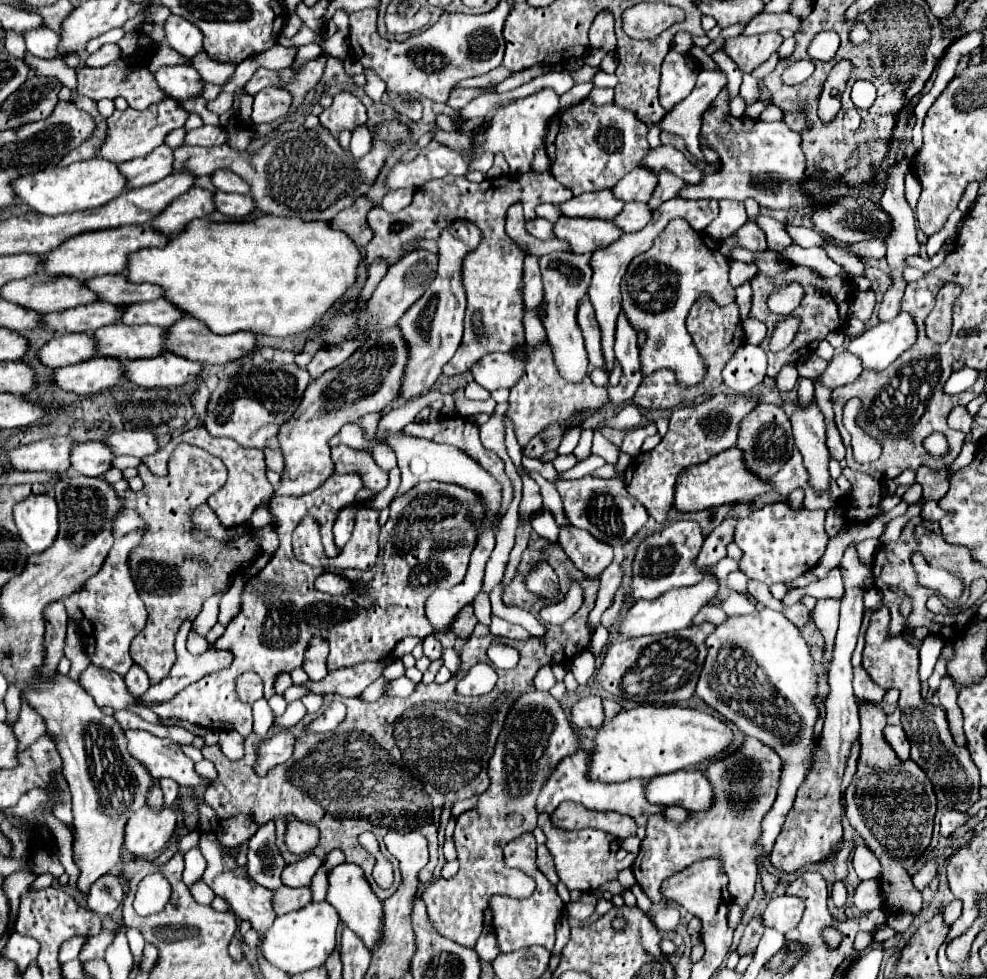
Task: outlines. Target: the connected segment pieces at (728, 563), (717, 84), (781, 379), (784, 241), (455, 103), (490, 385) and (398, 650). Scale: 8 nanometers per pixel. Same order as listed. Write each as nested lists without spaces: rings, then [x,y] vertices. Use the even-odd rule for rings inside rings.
[[[726,556],[722,560],[720,560],[715,566],[715,574],[720,583],[727,582],[727,575],[729,575],[732,571],[738,568],[738,564],[732,558]]]
[[[701,70],[697,76],[697,84],[693,92],[675,106],[673,112],[669,112],[661,122],[661,130],[669,130],[671,134],[677,134],[685,140],[687,150],[697,162],[715,166],[713,162],[707,162],[703,158],[703,152],[699,150],[699,130],[701,130],[701,118],[707,106],[717,98],[717,94],[727,86],[727,76],[721,70]]]
[[[785,364],[779,374],[775,376],[775,384],[779,388],[779,392],[785,392],[785,390],[793,390],[795,384],[799,380],[799,374],[797,374],[797,368],[795,364]]]
[[[759,215],[756,220],[757,225],[765,232],[768,249],[781,253],[792,244],[785,231],[785,223],[764,215]]]
[[[453,88],[451,96],[449,96],[449,100],[447,100],[447,106],[459,110],[459,108],[463,108],[465,104],[469,104],[469,102],[471,102],[475,96],[479,96],[479,94],[481,94],[481,92],[479,92],[477,88]]]
[[[493,352],[483,356],[470,371],[475,382],[493,392],[497,388],[511,388],[519,380],[519,374],[523,374],[523,360]]]
[[[405,637],[402,640],[400,640],[394,649],[394,656],[401,658],[404,656],[404,654],[408,654],[412,652],[412,649],[419,644],[420,642],[423,642],[423,639],[420,640],[418,637]]]

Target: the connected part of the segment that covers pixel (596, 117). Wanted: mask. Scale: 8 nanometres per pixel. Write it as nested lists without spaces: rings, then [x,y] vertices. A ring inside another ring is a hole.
[[[581,100],[559,110],[547,126],[545,150],[551,160],[551,174],[575,196],[615,186],[623,174],[639,166],[643,154],[649,150],[647,124],[643,124],[635,112],[613,102],[595,106],[591,100]]]

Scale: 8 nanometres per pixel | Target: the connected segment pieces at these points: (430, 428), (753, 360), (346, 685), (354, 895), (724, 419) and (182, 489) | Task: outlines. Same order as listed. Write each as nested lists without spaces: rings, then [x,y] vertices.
[[[443,418],[443,420],[433,422],[433,424],[431,424],[431,422],[414,421],[405,426],[403,432],[409,436],[419,436],[419,438],[433,440],[433,442],[447,442],[447,444],[457,446],[457,448],[461,448],[463,452],[471,454],[471,458],[475,458],[475,460],[477,460],[477,462],[479,462],[491,476],[494,476],[495,480],[501,482],[502,501],[501,508],[499,509],[499,516],[503,518],[509,506],[509,502],[511,502],[511,482],[509,482],[509,478],[507,478],[505,465],[501,462],[501,458],[499,458],[497,454],[493,454],[491,450],[487,450],[487,448],[481,444],[481,440],[479,440],[479,426],[475,426],[475,422],[465,420],[465,418]]]
[[[743,344],[723,368],[723,382],[735,394],[747,394],[763,382],[767,356],[761,346]]]
[[[383,660],[363,662],[363,664],[357,664],[357,666],[335,670],[327,678],[323,678],[321,682],[309,680],[305,686],[309,686],[315,694],[335,692],[339,696],[359,696],[373,680],[377,680],[381,676],[383,668],[385,668]]]
[[[343,862],[343,864],[335,866],[335,870],[331,870],[327,902],[331,902],[331,906],[337,910],[339,918],[345,922],[345,926],[349,926],[361,938],[361,942],[367,946],[369,952],[381,944],[381,938],[383,938],[383,906],[381,906],[379,898],[373,894],[373,890],[369,888],[360,866],[355,863]]]
[[[717,394],[713,398],[707,398],[705,402],[673,410],[669,430],[661,438],[659,446],[653,448],[651,452],[641,452],[639,456],[631,458],[623,474],[627,492],[645,506],[649,516],[653,516],[659,524],[663,524],[667,520],[667,512],[673,508],[675,480],[679,472],[687,466],[707,462],[711,456],[735,446],[739,422],[753,408],[755,408],[755,398]]]
[[[187,444],[177,446],[171,460],[173,464],[165,478],[155,476],[145,464],[139,464],[137,470],[143,480],[143,490],[125,492],[125,498],[135,502],[137,514],[147,524],[141,540],[141,554],[129,554],[131,578],[149,614],[145,628],[131,642],[131,658],[147,672],[151,684],[161,682],[175,664],[173,642],[181,622],[185,618],[193,620],[199,614],[201,604],[221,590],[237,568],[245,568],[261,552],[259,538],[255,538],[255,534],[245,534],[229,544],[219,544],[211,538],[201,544],[193,540],[187,514],[203,504],[209,494],[224,486],[227,468],[221,459]]]

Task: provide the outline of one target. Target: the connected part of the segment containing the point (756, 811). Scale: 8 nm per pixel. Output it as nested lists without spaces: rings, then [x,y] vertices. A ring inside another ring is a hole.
[[[745,738],[743,744],[729,756],[713,760],[705,766],[705,776],[713,788],[713,804],[709,810],[691,812],[685,822],[671,822],[665,814],[653,814],[647,820],[647,836],[631,866],[637,884],[653,900],[663,904],[661,884],[673,874],[685,870],[697,860],[717,856],[729,876],[729,894],[733,902],[747,908],[755,894],[757,880],[757,840],[761,836],[761,820],[771,810],[781,774],[781,758],[755,738]]]

